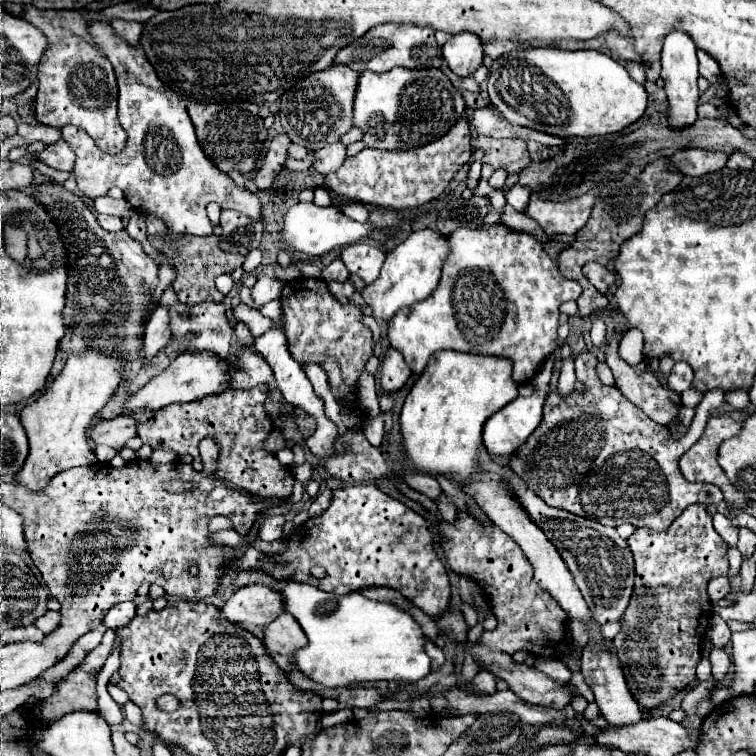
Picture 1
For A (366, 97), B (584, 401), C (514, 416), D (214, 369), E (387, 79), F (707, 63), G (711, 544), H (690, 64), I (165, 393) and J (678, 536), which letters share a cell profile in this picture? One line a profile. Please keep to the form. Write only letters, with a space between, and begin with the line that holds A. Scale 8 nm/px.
A E
B
C
D I
F
G J
H

